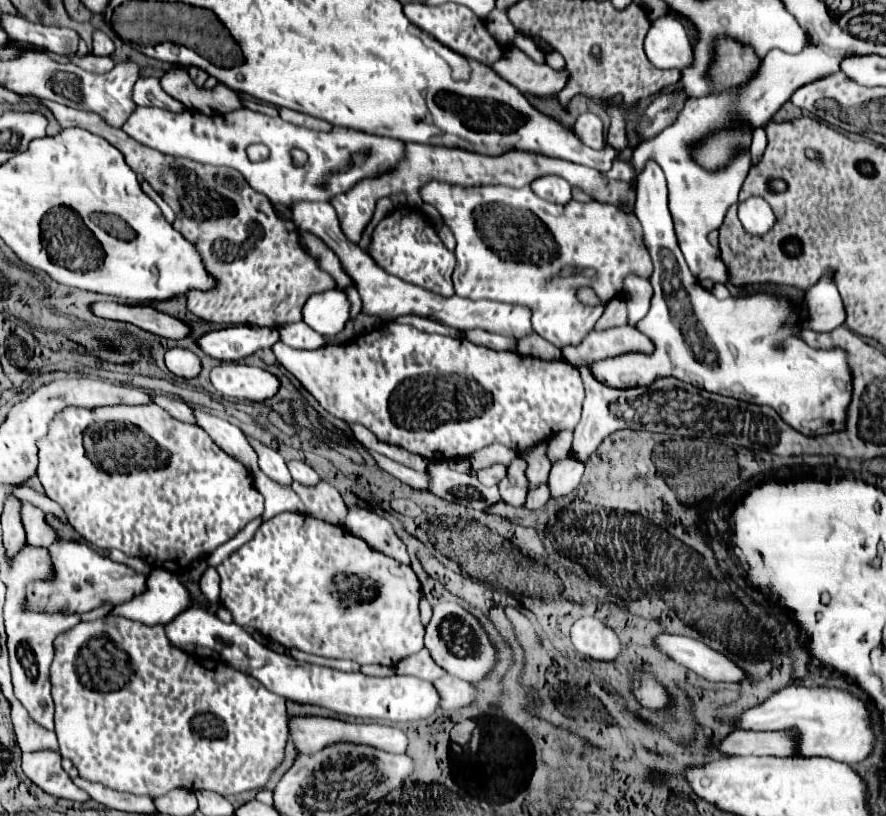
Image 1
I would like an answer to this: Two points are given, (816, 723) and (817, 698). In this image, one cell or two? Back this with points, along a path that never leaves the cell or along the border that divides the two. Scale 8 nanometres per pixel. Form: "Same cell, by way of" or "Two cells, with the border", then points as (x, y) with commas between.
Same cell, by way of (825, 729)

